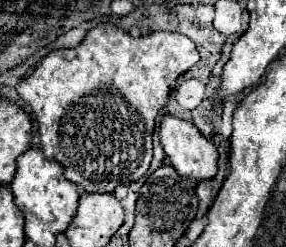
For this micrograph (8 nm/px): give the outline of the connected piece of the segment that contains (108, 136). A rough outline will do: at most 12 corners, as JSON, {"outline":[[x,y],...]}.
{"outline":[[90,29],[20,79],[46,157],[84,191],[152,161],[182,33]]}

